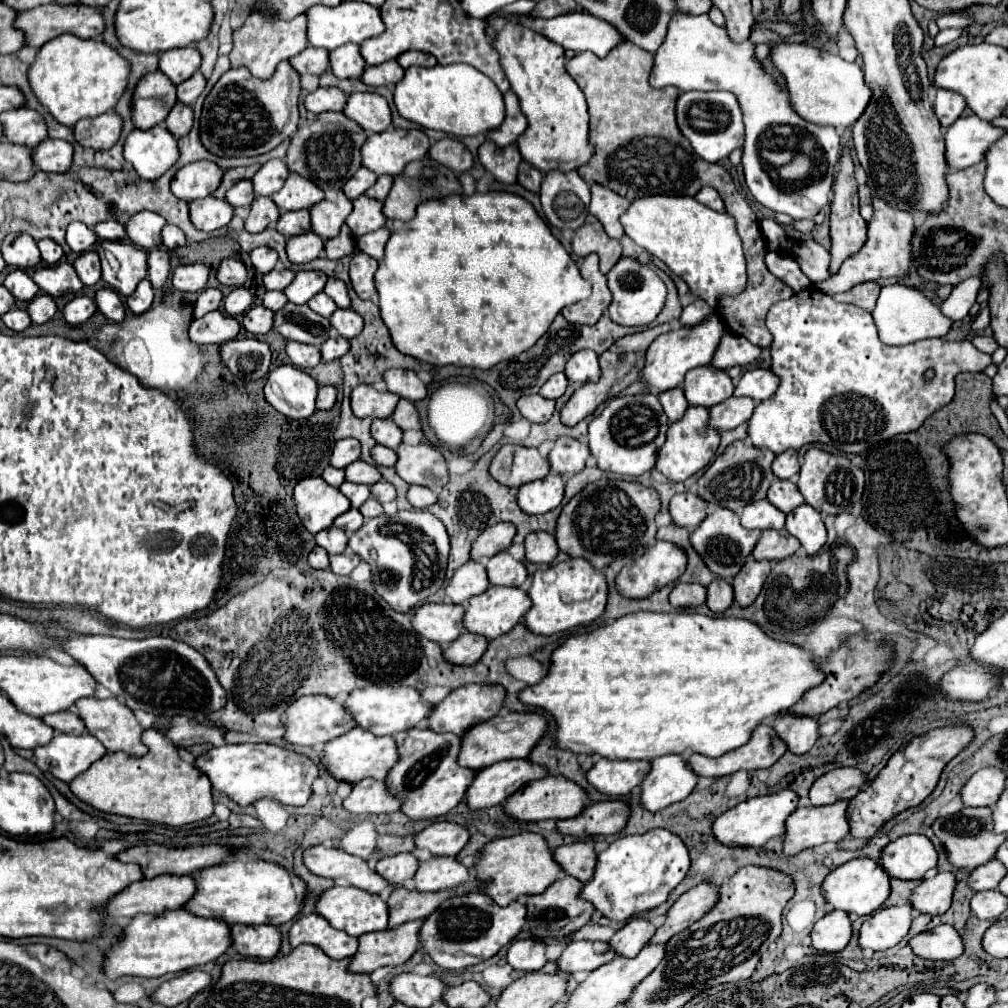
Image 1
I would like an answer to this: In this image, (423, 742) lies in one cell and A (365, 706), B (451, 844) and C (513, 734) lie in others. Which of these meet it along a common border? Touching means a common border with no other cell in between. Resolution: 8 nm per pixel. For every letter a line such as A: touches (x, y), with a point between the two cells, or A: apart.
A: touches (408, 729)
B: touches (436, 819)
C: touches (457, 758)

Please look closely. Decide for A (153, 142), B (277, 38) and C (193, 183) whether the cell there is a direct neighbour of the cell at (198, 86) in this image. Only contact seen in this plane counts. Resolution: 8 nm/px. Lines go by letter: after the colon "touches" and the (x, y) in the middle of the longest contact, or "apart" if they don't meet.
A: apart
B: apart
C: apart

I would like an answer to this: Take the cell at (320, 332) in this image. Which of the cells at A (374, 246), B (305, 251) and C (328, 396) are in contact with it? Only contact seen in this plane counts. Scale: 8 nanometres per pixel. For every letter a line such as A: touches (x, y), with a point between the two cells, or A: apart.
A: apart
B: apart
C: apart

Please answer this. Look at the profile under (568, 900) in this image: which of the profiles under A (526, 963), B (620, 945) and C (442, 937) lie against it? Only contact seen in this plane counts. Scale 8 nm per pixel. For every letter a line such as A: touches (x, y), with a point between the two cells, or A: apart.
A: touches (538, 937)
B: apart
C: touches (526, 912)

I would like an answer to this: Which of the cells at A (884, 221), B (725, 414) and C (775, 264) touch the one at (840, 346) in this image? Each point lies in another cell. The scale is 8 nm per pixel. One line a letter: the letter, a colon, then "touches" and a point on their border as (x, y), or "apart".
A: touches (822, 291)
B: touches (752, 412)
C: touches (803, 289)

